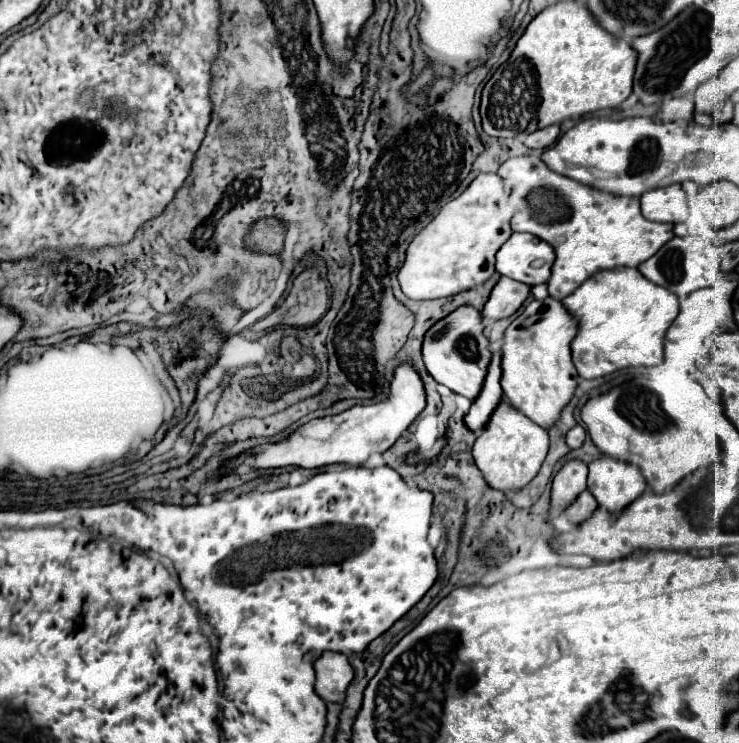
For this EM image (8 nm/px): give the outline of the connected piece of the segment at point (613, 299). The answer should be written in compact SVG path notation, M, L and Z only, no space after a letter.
M638 268L596 272L562 302L580 320L580 332L572 342L572 354L582 378L606 376L628 366L660 364L666 330L678 316L678 298L674 292L646 280Z

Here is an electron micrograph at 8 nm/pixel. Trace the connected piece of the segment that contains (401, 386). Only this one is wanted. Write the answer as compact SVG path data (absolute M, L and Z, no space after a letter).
M402 364L394 372L390 384L390 396L384 402L370 406L352 406L340 414L324 416L310 420L300 426L288 440L278 444L262 444L254 450L234 458L226 464L226 474L234 472L236 466L248 464L252 468L280 468L280 466L300 466L300 468L322 468L326 464L354 464L360 466L368 460L370 454L386 452L410 426L410 422L424 410L426 396L420 382L420 376L410 364Z

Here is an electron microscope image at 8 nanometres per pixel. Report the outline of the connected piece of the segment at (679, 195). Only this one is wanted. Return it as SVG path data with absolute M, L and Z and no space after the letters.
M672 184L668 188L656 188L646 192L640 198L642 216L654 222L684 222L688 218L686 192L680 184Z

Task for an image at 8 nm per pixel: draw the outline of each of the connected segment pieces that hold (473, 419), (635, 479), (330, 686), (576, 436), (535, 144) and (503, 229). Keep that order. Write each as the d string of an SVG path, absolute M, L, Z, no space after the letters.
M494 352L494 358L490 362L490 370L486 376L486 384L480 392L480 396L474 400L470 412L464 416L464 422L470 430L482 430L484 424L488 422L490 414L494 412L494 408L500 404L502 400L502 386L500 386L500 354Z
M602 454L592 460L588 468L588 490L596 502L610 512L626 508L646 490L646 480L636 464Z
M324 652L316 662L316 692L326 702L342 704L346 698L346 688L354 678L354 670L348 662L346 654L340 652Z
M574 426L574 428L570 428L568 434L566 434L566 444L568 444L570 448L580 448L582 442L584 442L584 436L586 436L584 428L582 428L582 426Z
M552 124L548 128L542 128L542 130L528 134L524 144L530 148L546 148L546 146L552 146L556 142L558 134L560 134L560 124Z
M496 172L478 174L472 184L414 236L406 262L398 272L402 292L412 300L444 298L470 290L494 274L494 254L512 236L512 210L506 204L510 188Z

